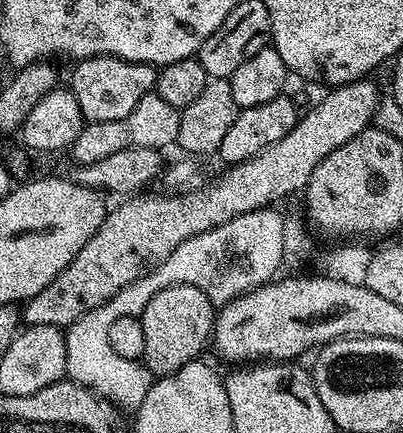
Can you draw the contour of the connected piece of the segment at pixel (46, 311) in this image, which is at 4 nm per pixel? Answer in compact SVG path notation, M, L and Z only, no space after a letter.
M364 77L353 81L352 83L340 83L331 91L312 111L304 110L299 116L299 122L281 139L274 143L249 161L244 163L232 163L226 168L224 175L219 175L215 180L208 182L206 185L199 187L196 191L181 191L178 193L162 193L163 195L147 195L148 193L139 193L134 197L127 197L122 200L120 207L112 206L108 210L107 215L103 218L101 229L97 229L97 233L93 233L93 237L89 237L89 241L85 241L85 249L81 249L81 253L77 253L77 257L73 257L73 261L69 261L69 265L65 265L65 269L61 269L61 273L57 273L57 277L53 277L53 281L49 285L45 285L45 289L41 289L41 293L34 295L32 299L26 300L21 307L21 319L28 327L36 327L37 325L53 325L60 329L66 329L74 325L81 317L85 317L85 313L89 313L89 309L97 309L97 305L105 305L105 301L109 301L121 289L125 289L125 285L129 285L133 281L140 279L142 275L146 275L152 267L157 266L161 261L165 261L165 257L169 257L169 253L173 253L173 249L177 249L177 245L181 245L181 241L185 241L189 237L193 237L197 233L205 233L209 229L213 229L217 225L225 225L225 221L233 221L233 217L244 215L250 211L260 211L262 207L271 207L275 205L278 199L283 199L286 195L291 195L294 191L302 192L306 188L307 183L311 180L313 169L317 169L317 165L321 165L321 161L325 161L325 157L329 157L329 153L333 153L333 149L341 149L341 145L345 145L345 141L353 141L353 137L357 137L367 127L372 126L375 111L379 107L381 93L379 87L375 83L370 83L370 78Z

